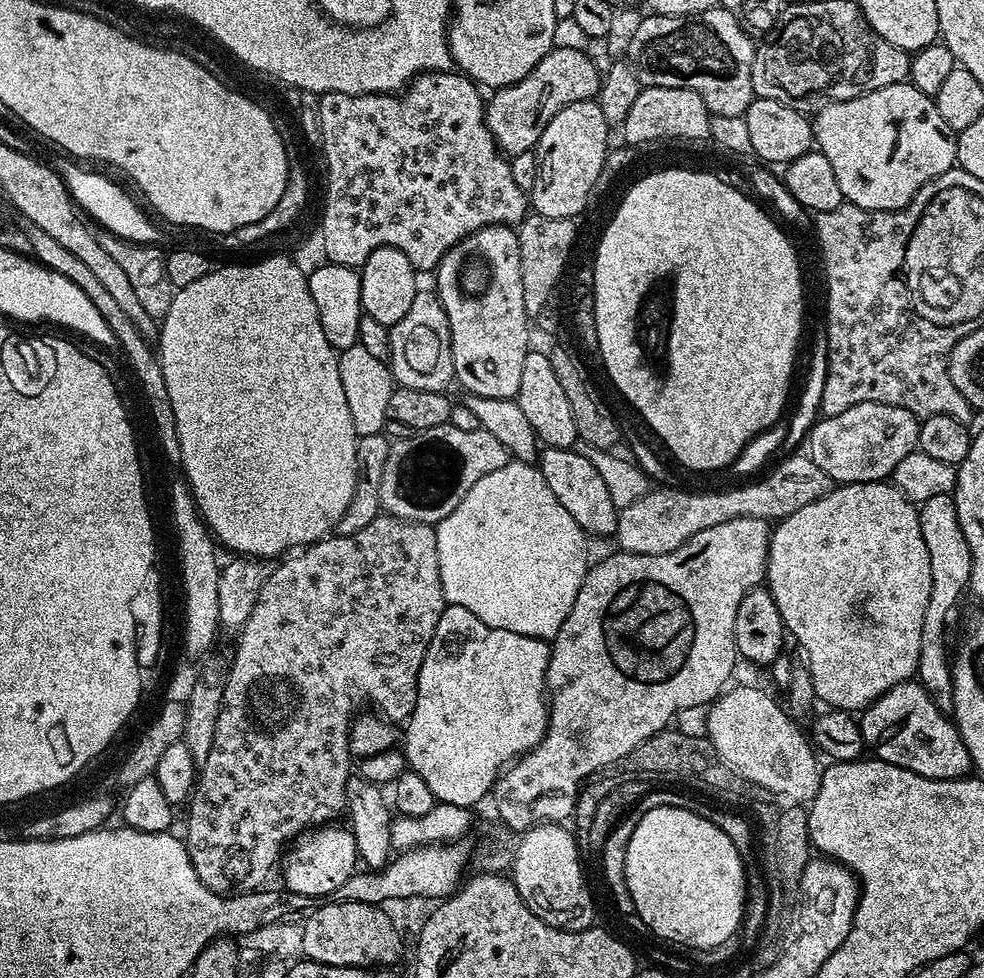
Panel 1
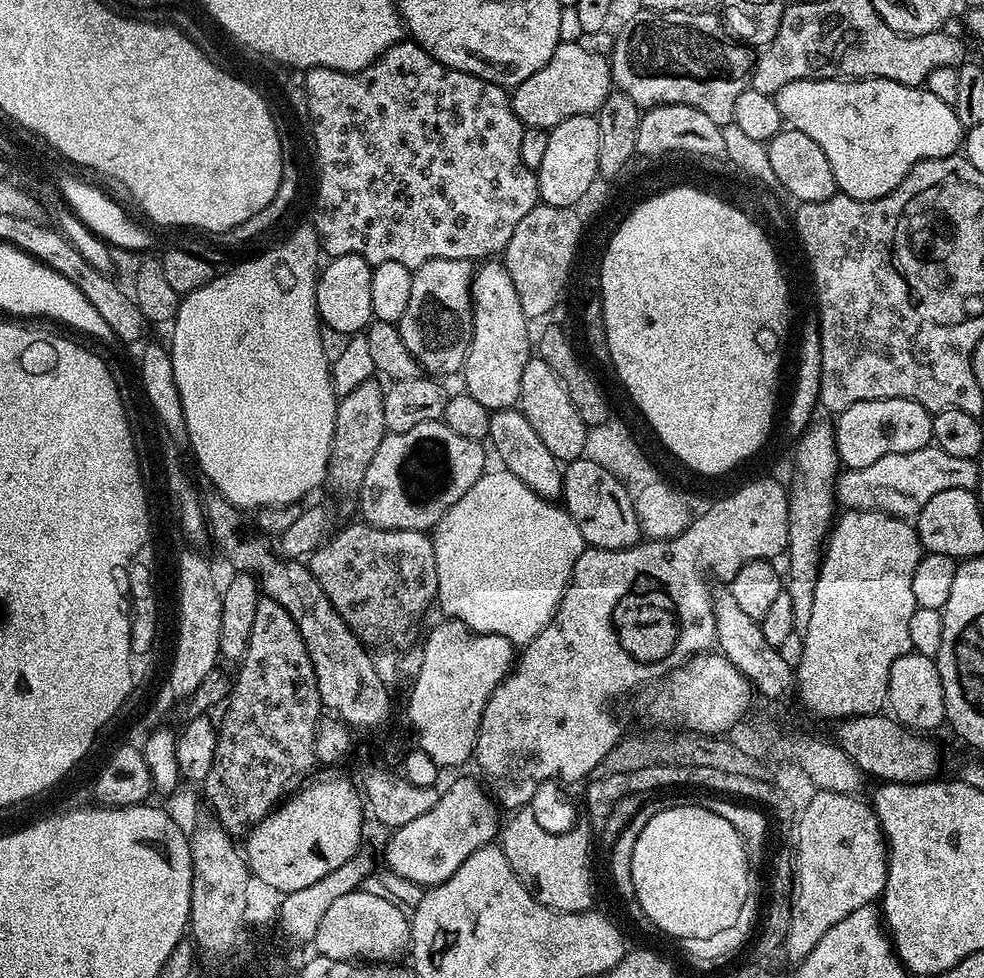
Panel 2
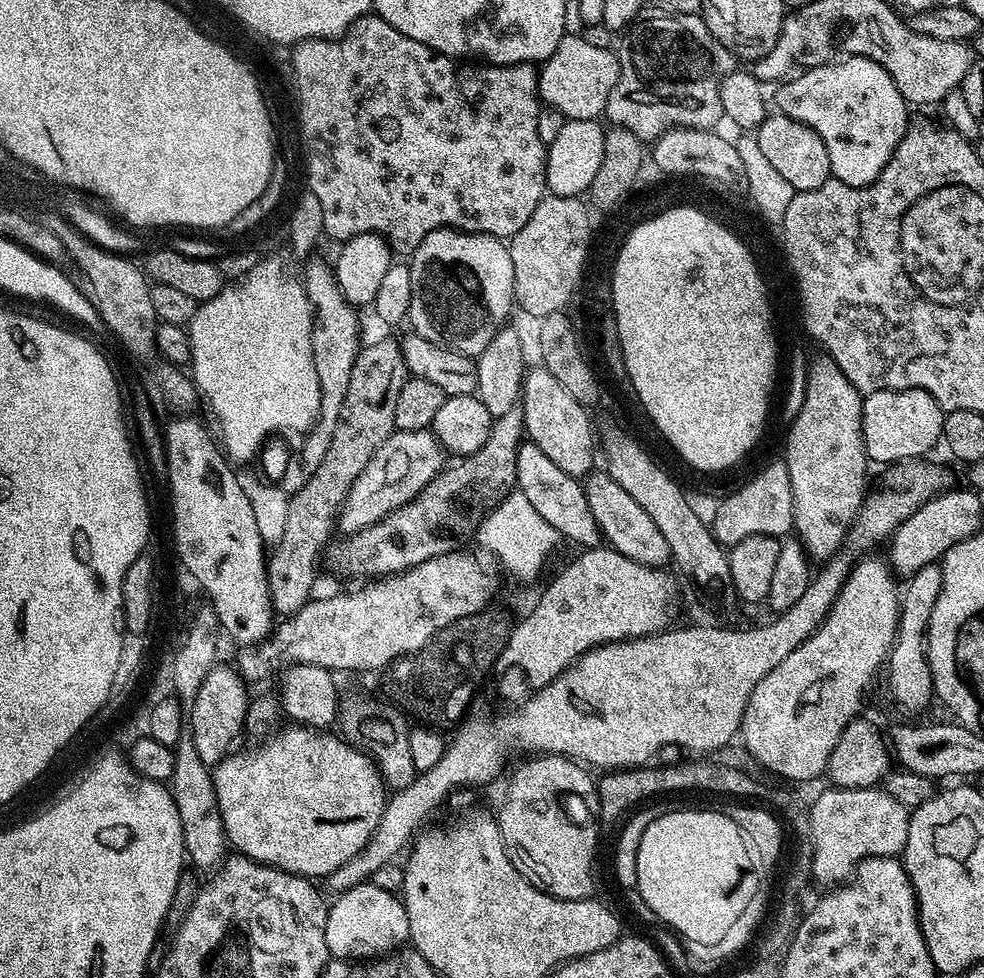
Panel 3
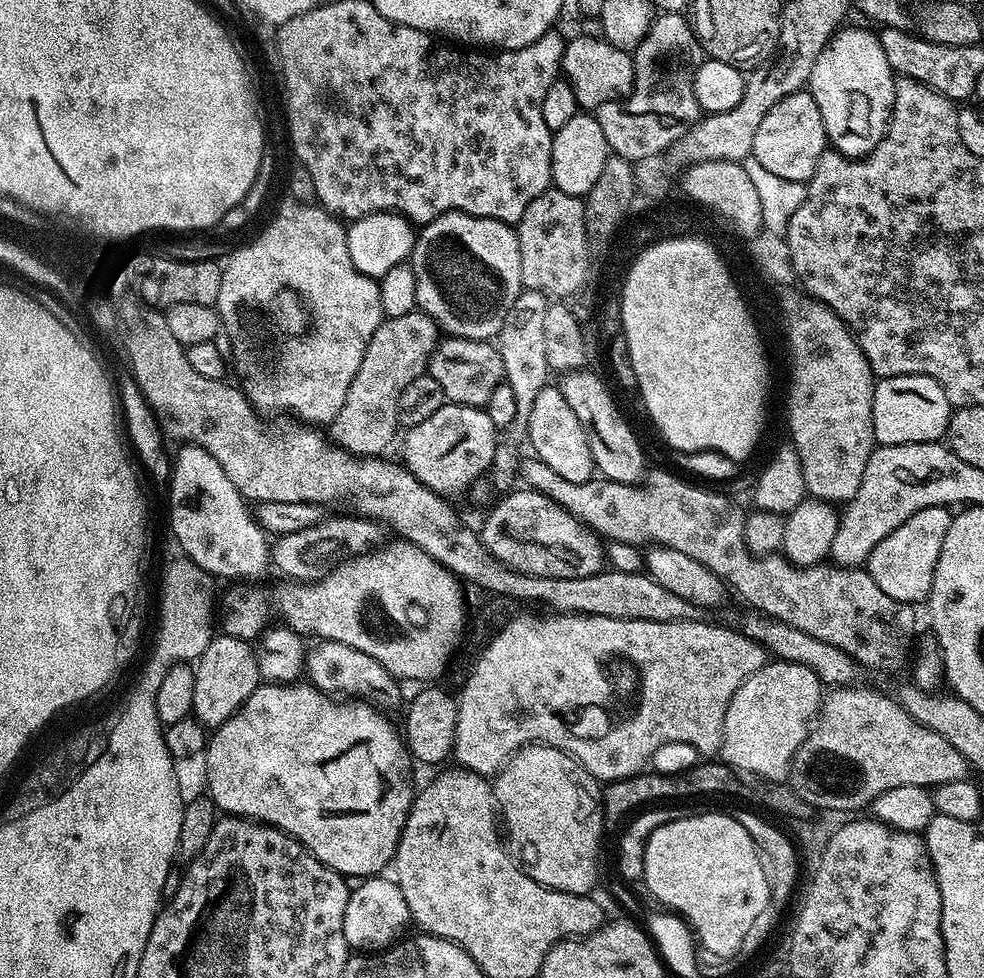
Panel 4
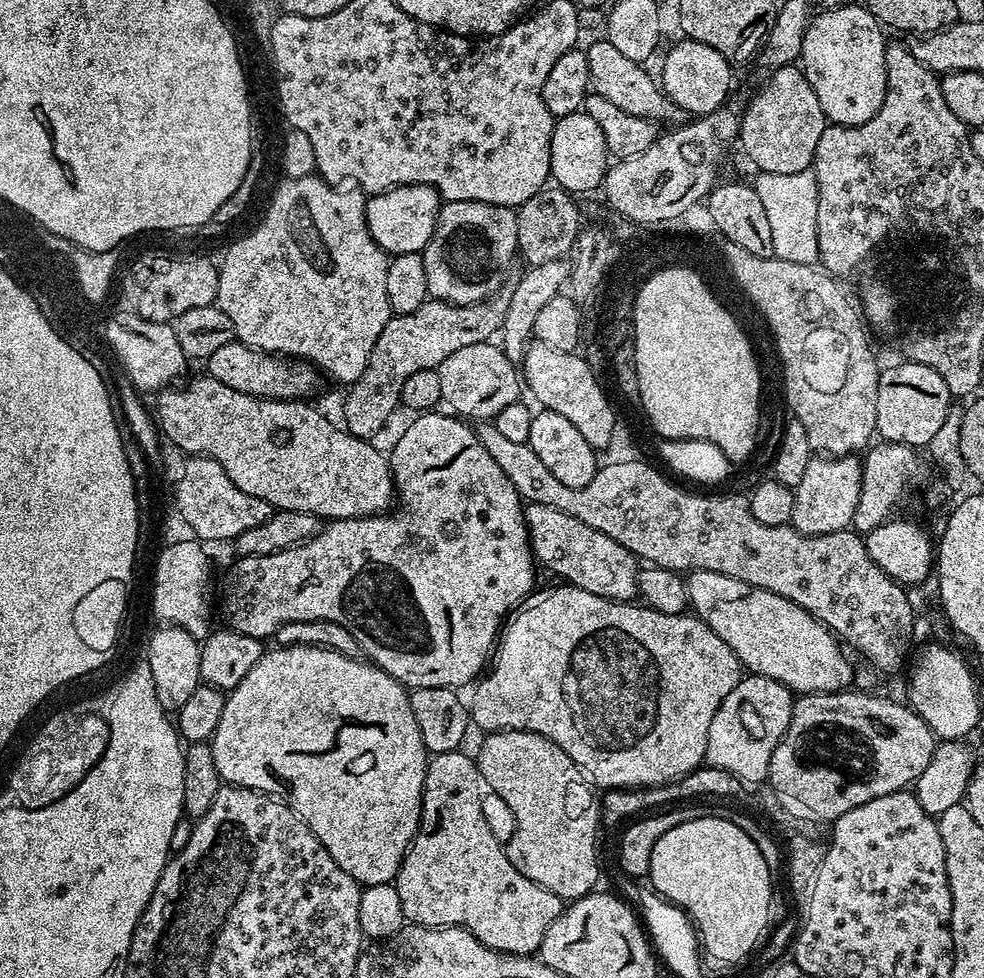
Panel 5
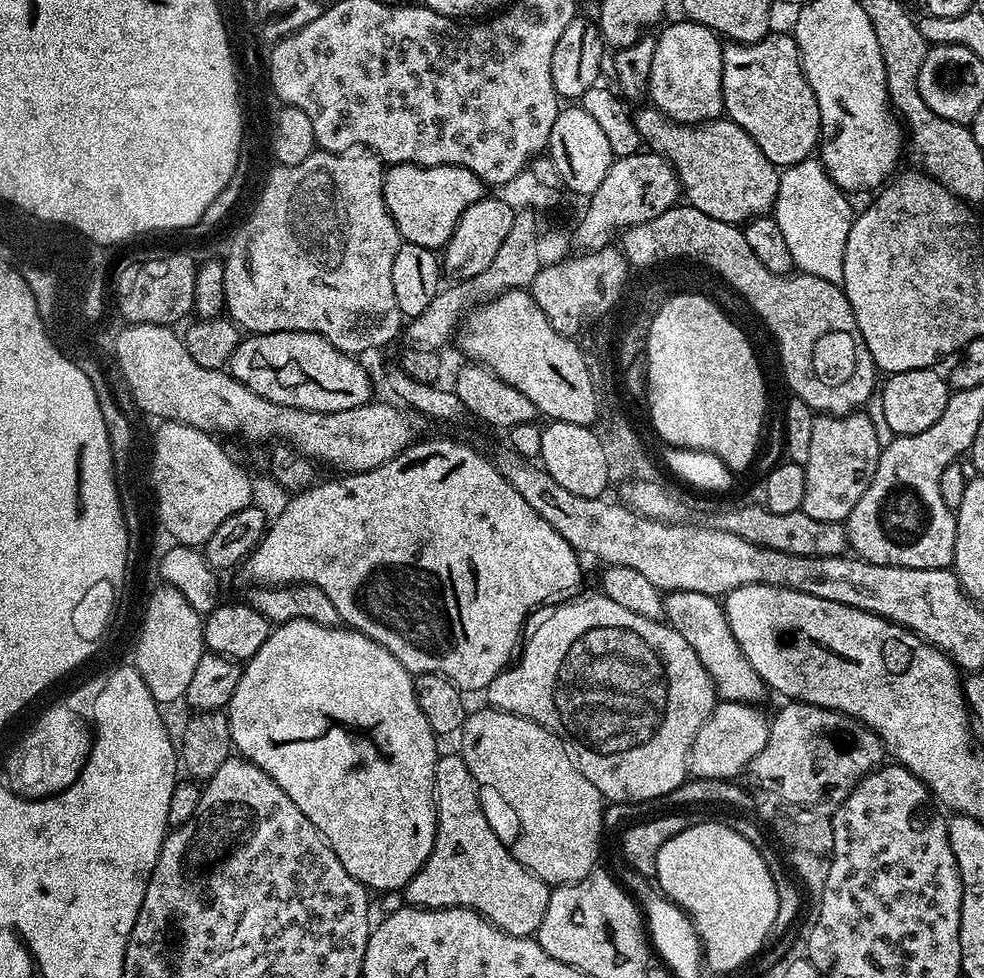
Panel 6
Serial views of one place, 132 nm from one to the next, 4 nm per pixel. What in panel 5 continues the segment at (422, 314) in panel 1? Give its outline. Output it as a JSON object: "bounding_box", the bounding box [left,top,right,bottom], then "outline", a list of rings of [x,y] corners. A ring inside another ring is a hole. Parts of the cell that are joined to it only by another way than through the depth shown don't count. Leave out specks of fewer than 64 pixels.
{"bounding_box":[422,202,518,304],"outline":[[[490,202],[441,203],[440,213],[434,226],[434,234],[422,253],[426,262],[426,286],[433,300],[445,300],[451,304],[483,304],[497,295],[508,276],[512,259],[518,256],[518,218],[515,208],[494,206]]]}

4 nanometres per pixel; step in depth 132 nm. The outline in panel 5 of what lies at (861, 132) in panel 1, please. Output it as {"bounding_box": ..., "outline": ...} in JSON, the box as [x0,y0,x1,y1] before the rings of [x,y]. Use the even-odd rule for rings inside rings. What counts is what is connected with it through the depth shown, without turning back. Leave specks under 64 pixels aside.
{"bounding_box":[799,3,886,124],"outline":[[[859,3],[841,8],[820,10],[808,21],[808,29],[802,38],[799,67],[810,82],[814,94],[818,94],[818,102],[822,105],[825,117],[834,124],[865,124],[878,110],[886,94],[886,43],[885,29],[868,13],[867,7]]]}

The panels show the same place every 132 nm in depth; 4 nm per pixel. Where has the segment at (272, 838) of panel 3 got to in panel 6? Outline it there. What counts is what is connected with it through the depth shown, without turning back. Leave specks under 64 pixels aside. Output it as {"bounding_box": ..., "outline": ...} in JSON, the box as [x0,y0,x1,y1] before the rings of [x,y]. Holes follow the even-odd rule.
{"bounding_box":[227,620,438,893],"outline":[[[291,620],[285,624],[273,627],[271,634],[262,642],[258,654],[254,654],[243,665],[238,686],[234,690],[234,698],[230,698],[227,706],[228,721],[230,722],[230,734],[232,735],[232,747],[245,760],[250,760],[258,765],[263,772],[270,774],[282,790],[310,818],[310,822],[320,831],[320,837],[329,844],[342,866],[346,866],[348,873],[369,890],[377,893],[400,892],[422,870],[422,866],[430,858],[430,850],[434,850],[434,838],[436,837],[436,791],[434,790],[434,770],[438,759],[436,743],[438,737],[432,731],[430,722],[426,722],[426,714],[418,706],[416,686],[413,673],[408,672],[378,642],[366,638],[366,634],[357,632],[355,628],[347,626],[322,626],[318,622],[309,620]]]}

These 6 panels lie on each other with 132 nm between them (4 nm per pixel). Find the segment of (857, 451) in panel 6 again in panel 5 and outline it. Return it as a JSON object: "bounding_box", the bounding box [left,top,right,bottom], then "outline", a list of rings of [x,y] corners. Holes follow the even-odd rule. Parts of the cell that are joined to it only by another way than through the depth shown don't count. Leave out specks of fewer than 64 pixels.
{"bounding_box":[792,455,863,536],"outline":[[[817,455],[806,466],[802,482],[794,489],[794,514],[792,527],[807,536],[834,534],[843,528],[852,528],[854,510],[858,506],[858,494],[862,490],[863,463],[855,455]]]}

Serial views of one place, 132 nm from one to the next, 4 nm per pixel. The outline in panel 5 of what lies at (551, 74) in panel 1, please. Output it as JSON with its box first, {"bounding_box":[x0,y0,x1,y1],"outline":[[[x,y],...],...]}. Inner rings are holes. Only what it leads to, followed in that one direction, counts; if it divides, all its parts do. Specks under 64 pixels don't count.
{"bounding_box":[586,38,686,126],"outline":[[[600,38],[586,48],[588,66],[590,68],[590,88],[595,95],[606,98],[606,102],[614,102],[618,110],[626,110],[626,114],[634,114],[643,120],[659,122],[664,126],[679,126],[685,123],[686,114],[665,94],[657,77],[647,72],[645,65],[634,58],[626,58],[614,47],[614,42]]]}

